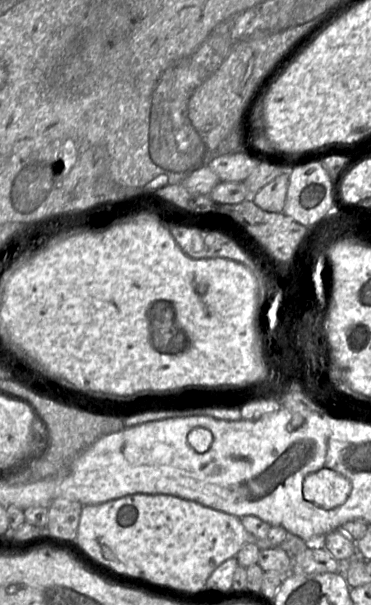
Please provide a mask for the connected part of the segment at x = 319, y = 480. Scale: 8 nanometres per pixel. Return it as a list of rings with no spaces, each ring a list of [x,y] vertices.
[[[322,468],[304,478],[302,492],[306,501],[324,510],[330,510],[346,500],[350,489],[350,482],[343,475]]]

